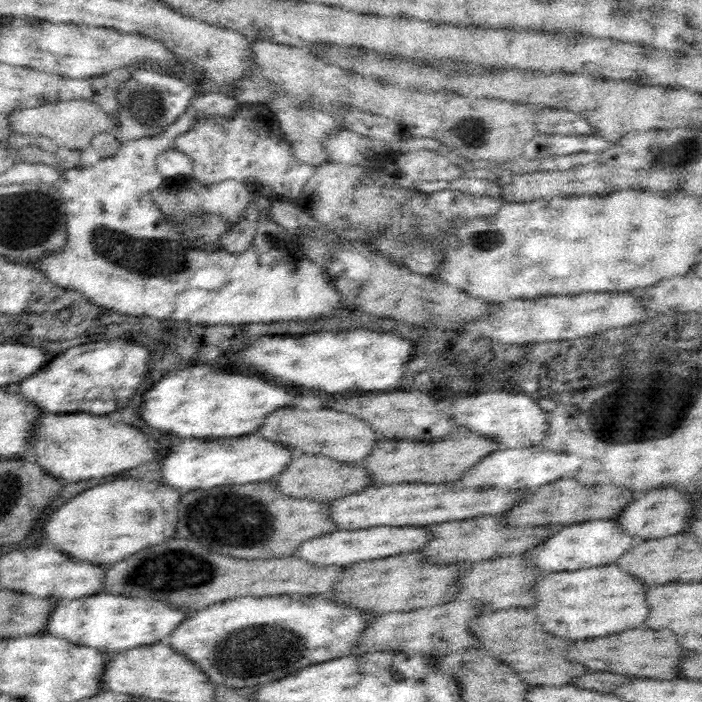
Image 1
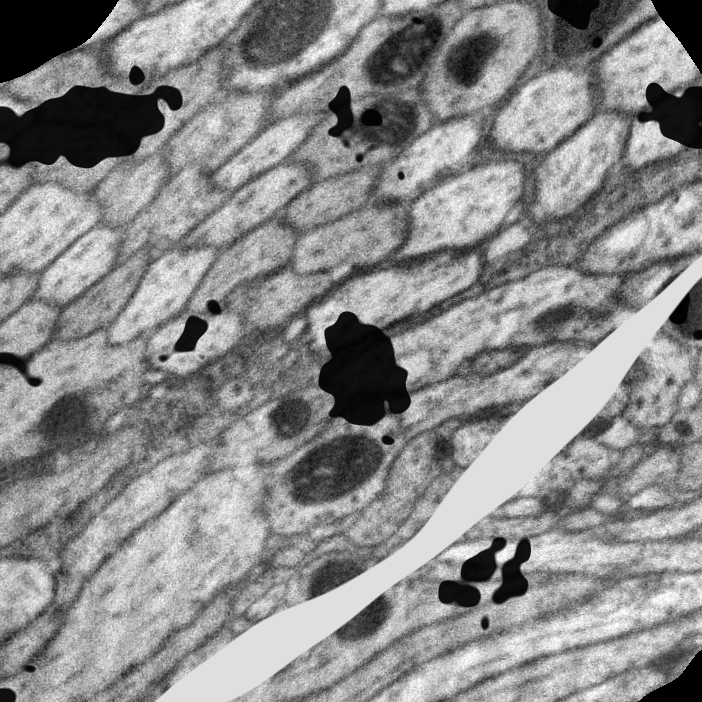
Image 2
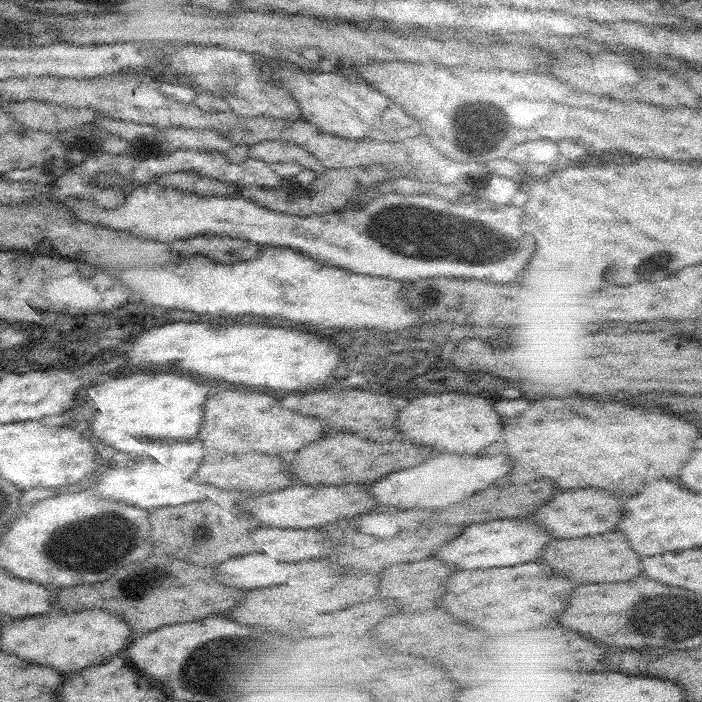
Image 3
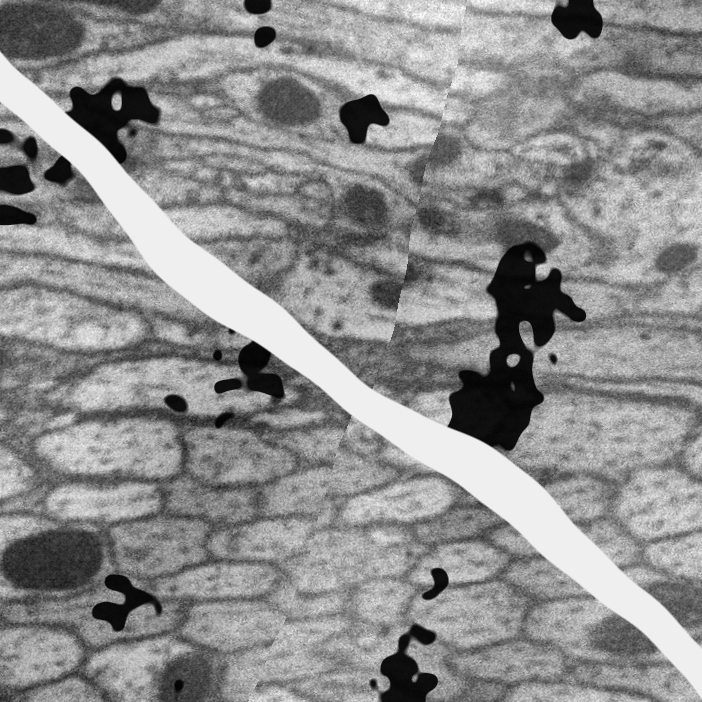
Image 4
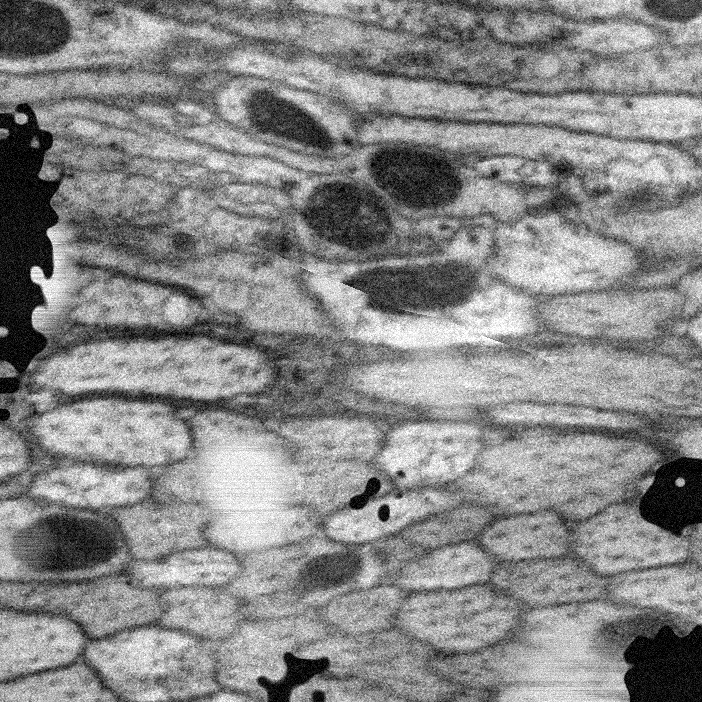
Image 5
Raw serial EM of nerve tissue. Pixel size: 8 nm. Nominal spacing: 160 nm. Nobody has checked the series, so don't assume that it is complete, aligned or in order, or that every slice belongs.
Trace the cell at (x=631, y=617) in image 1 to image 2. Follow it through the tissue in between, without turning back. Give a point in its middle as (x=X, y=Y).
(x=45, y=218)

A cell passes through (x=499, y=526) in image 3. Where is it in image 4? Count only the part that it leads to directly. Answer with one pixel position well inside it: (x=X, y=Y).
(x=470, y=563)

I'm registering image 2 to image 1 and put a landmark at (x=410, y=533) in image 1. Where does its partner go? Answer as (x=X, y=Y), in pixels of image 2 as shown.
(x=197, y=211)

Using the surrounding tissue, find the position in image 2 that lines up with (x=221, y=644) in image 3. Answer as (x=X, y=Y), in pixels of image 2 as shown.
(x=319, y=29)

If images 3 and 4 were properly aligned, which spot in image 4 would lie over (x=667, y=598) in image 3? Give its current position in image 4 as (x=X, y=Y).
(x=689, y=583)

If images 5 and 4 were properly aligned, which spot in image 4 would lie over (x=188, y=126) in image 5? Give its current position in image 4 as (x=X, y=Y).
(x=212, y=124)

